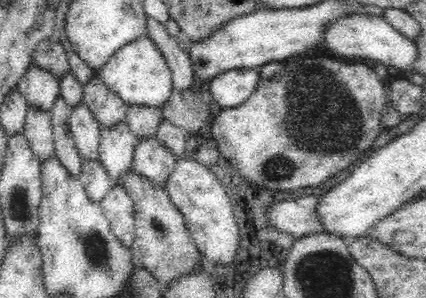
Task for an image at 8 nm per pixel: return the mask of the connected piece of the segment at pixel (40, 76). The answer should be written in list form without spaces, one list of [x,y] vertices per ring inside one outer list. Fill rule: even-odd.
[[[33,63],[20,77],[16,88],[29,107],[48,112],[60,93],[59,79]]]

